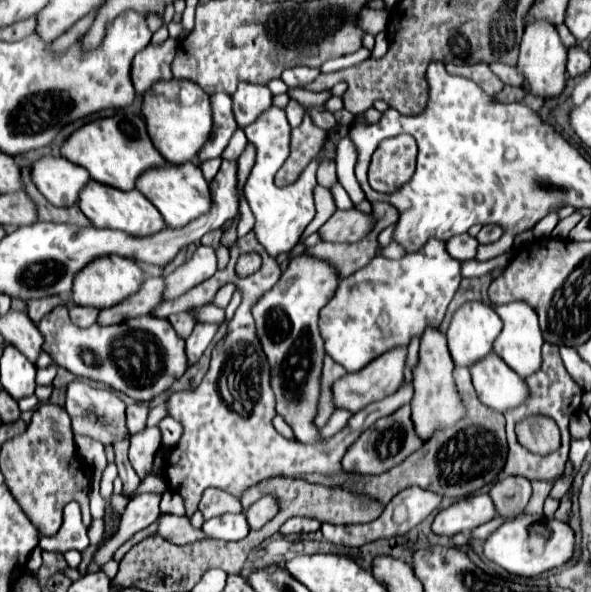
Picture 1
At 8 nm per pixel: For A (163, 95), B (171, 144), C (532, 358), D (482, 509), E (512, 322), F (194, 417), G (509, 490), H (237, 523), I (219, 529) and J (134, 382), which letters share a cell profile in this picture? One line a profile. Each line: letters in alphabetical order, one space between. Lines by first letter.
A B
C E
D
F
G
H I
J

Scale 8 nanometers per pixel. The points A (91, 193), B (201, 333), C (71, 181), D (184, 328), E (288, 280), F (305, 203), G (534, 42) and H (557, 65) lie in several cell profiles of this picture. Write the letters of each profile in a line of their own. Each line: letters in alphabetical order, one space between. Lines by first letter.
A
B
C
D
E
F
G H

